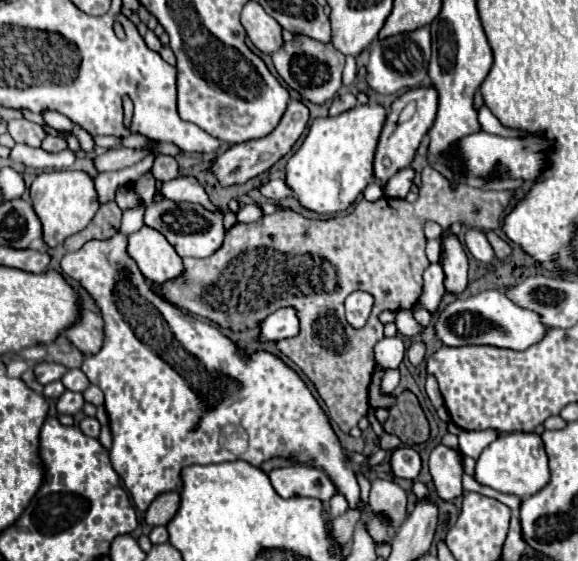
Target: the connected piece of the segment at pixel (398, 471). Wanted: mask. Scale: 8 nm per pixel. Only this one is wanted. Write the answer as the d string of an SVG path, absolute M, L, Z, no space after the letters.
M398 447L392 451L390 467L396 477L416 479L420 473L420 455L412 447Z

